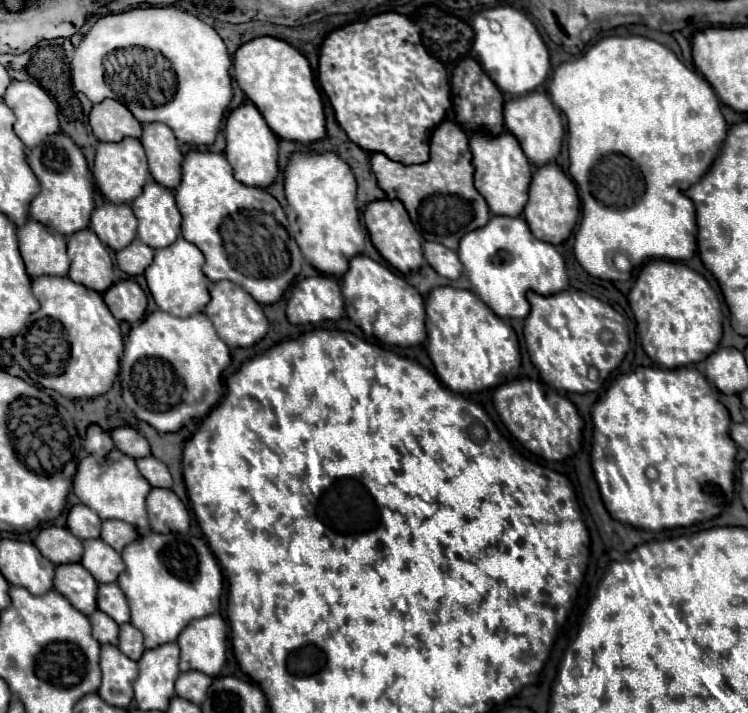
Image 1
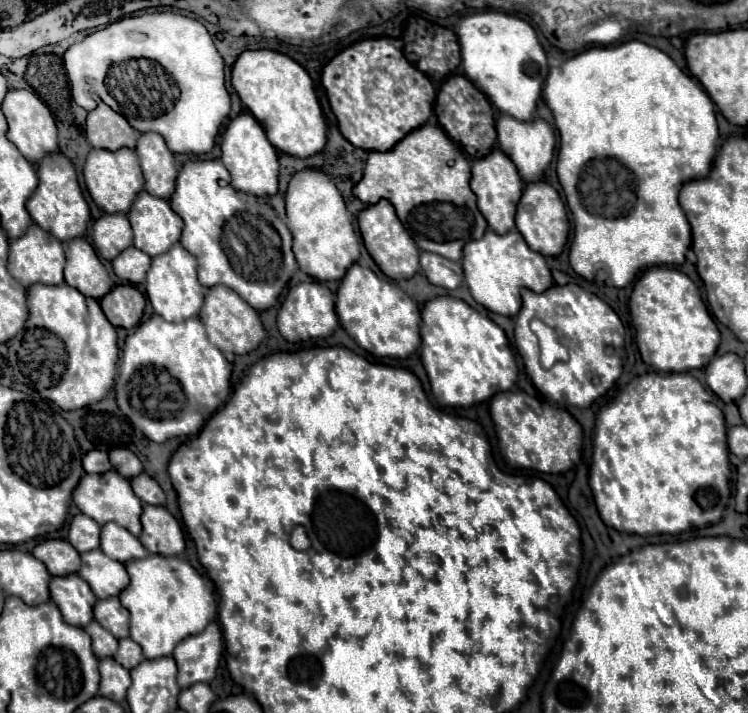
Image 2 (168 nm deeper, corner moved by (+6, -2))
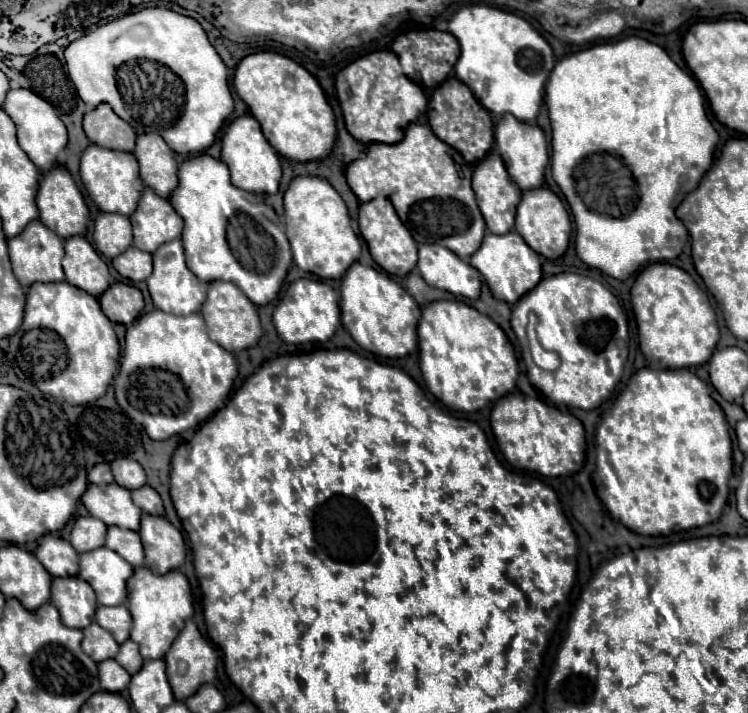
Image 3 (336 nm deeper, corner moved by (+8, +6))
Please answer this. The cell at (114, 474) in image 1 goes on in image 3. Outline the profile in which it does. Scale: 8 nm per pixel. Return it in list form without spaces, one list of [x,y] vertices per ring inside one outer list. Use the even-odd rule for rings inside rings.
[[[89,483],[81,495],[81,503],[87,507],[91,517],[101,519],[105,525],[117,525],[121,529],[139,529],[141,509],[133,503],[131,491],[121,485]]]

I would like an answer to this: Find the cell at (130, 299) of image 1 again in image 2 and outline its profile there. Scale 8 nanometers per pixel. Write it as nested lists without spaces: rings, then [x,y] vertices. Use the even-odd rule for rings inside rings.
[[[117,285],[99,301],[99,305],[111,325],[125,329],[135,327],[145,311],[145,299],[133,285]]]

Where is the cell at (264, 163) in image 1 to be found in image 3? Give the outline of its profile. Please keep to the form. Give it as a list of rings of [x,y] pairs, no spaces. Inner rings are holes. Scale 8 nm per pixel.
[[[241,115],[235,121],[231,121],[221,143],[223,143],[221,159],[227,163],[231,171],[231,183],[235,187],[251,193],[277,193],[281,179],[279,153],[267,143],[261,125],[255,121],[253,115]]]

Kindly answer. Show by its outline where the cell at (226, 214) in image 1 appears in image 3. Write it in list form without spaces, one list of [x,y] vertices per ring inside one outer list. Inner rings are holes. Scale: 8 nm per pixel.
[[[199,155],[183,161],[179,185],[169,201],[185,223],[181,241],[187,253],[187,267],[201,281],[235,283],[255,305],[267,305],[277,297],[293,263],[285,225],[261,195],[231,185],[229,169],[221,159]]]

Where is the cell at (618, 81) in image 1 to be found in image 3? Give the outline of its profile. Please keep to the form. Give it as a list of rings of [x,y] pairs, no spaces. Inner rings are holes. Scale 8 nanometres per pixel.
[[[623,37],[617,41],[605,41],[605,43],[597,43],[593,47],[581,49],[573,55],[563,57],[561,61],[557,61],[557,65],[553,67],[547,85],[545,85],[545,103],[549,109],[549,119],[551,119],[551,127],[553,127],[553,139],[551,139],[551,171],[553,171],[553,179],[555,183],[561,187],[565,199],[569,201],[569,207],[573,211],[573,219],[575,219],[575,251],[577,257],[587,263],[593,269],[599,269],[605,275],[611,275],[615,279],[627,279],[633,273],[637,273],[643,265],[653,263],[653,261],[669,261],[669,259],[677,259],[689,239],[689,233],[683,225],[683,221],[675,215],[675,207],[683,201],[683,197],[693,191],[697,187],[697,183],[701,181],[703,173],[711,167],[713,161],[713,151],[715,145],[719,141],[717,131],[713,129],[713,125],[707,119],[707,111],[705,111],[705,97],[701,93],[701,87],[697,85],[697,81],[683,71],[681,67],[677,67],[677,63],[655,43],[649,43],[641,37]]]

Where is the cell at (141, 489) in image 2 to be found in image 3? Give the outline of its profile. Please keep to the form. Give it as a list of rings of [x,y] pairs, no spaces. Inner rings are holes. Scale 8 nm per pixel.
[[[143,485],[139,489],[133,489],[131,493],[133,493],[135,505],[139,505],[143,511],[147,511],[151,515],[163,515],[163,501],[151,485]]]

